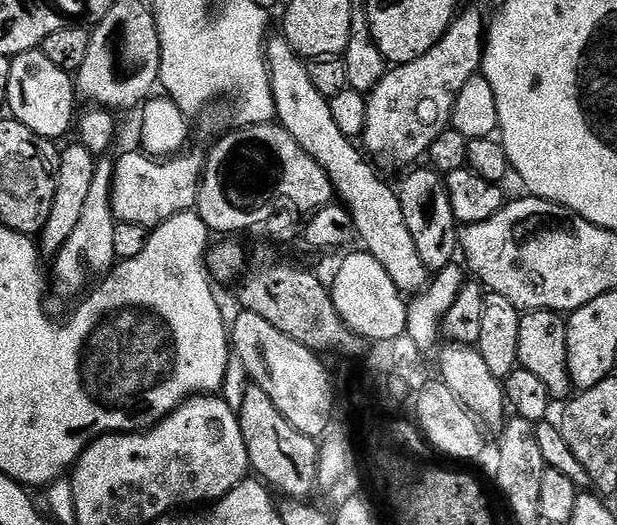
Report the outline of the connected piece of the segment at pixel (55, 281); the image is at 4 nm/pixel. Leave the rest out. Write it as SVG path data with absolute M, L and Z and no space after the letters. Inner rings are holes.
M103 158L96 163L93 187L89 189L89 194L85 197L81 219L77 221L77 227L73 229L73 235L65 242L63 249L53 257L55 273L52 276L50 273L49 288L50 291L52 288L63 300L74 301L82 297L88 287L87 279L90 278L91 272L102 273L116 263L113 230L117 221L111 209L111 187L114 174L115 165L110 159Z

